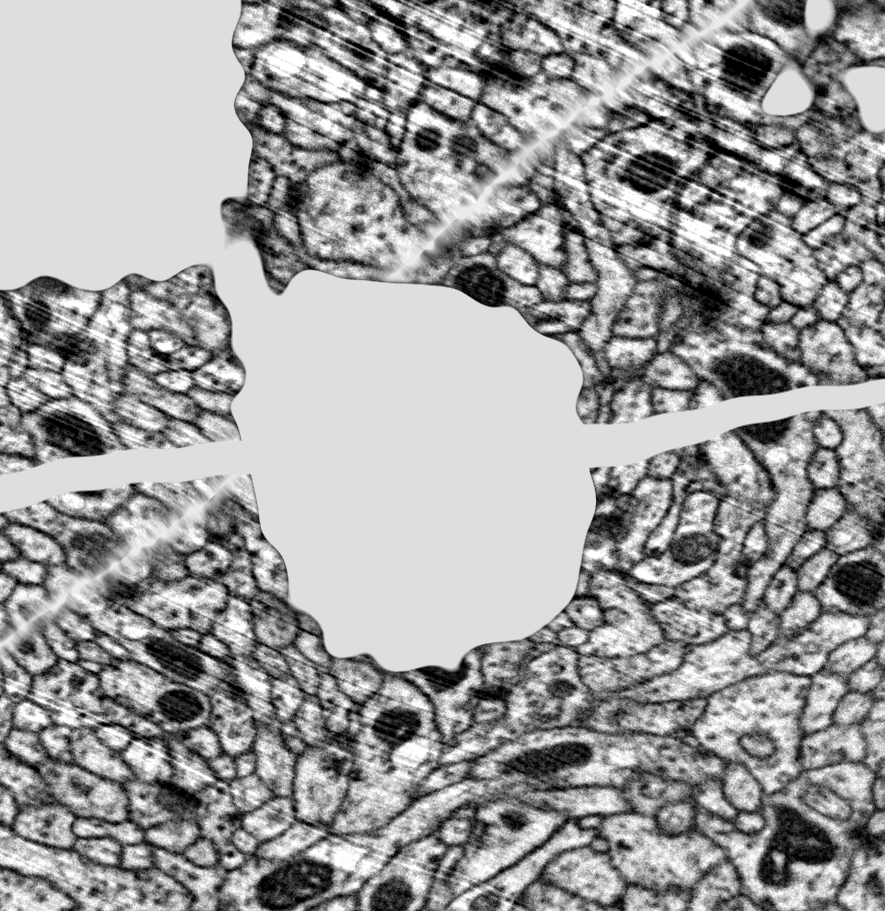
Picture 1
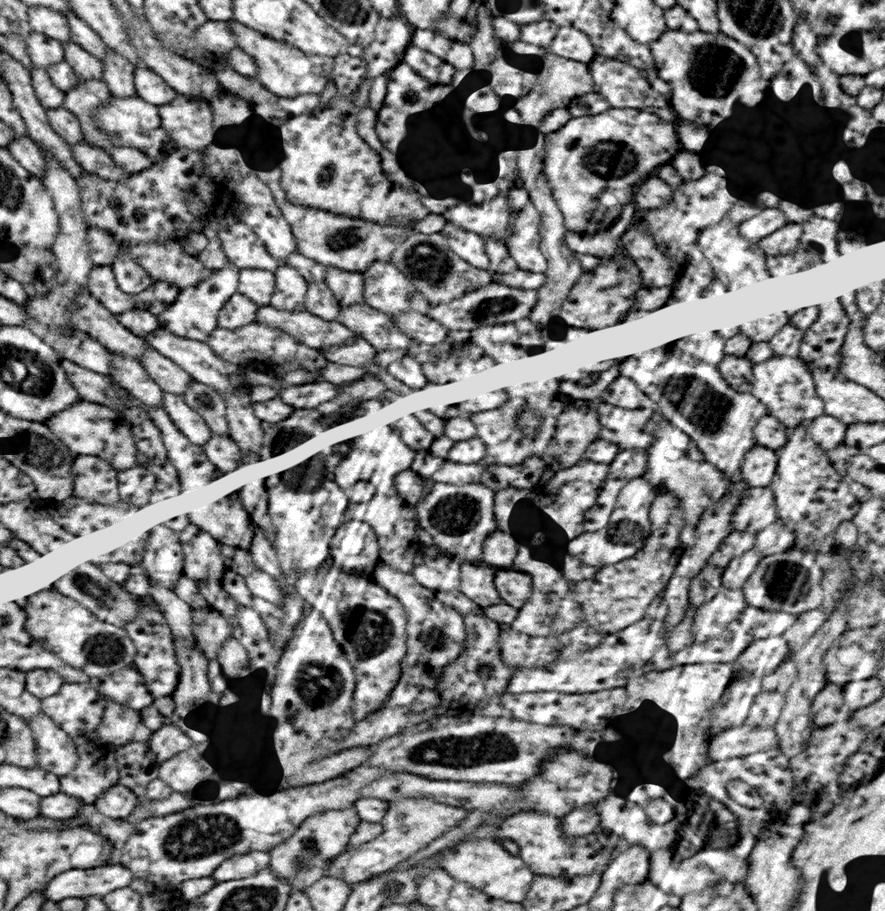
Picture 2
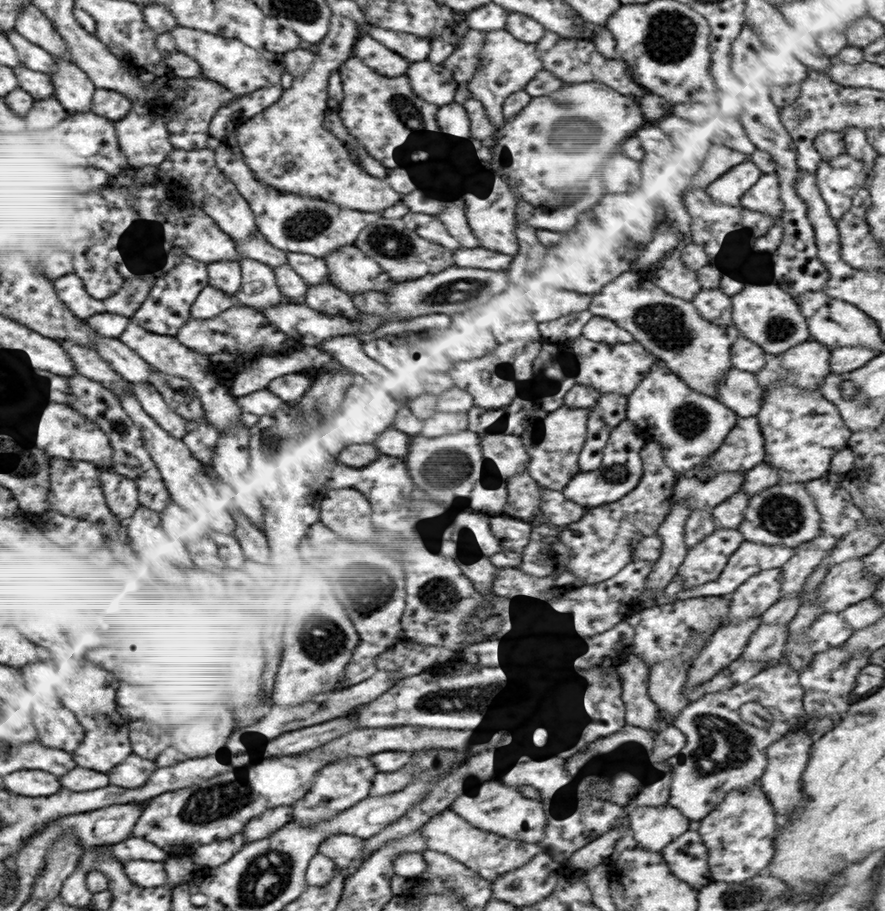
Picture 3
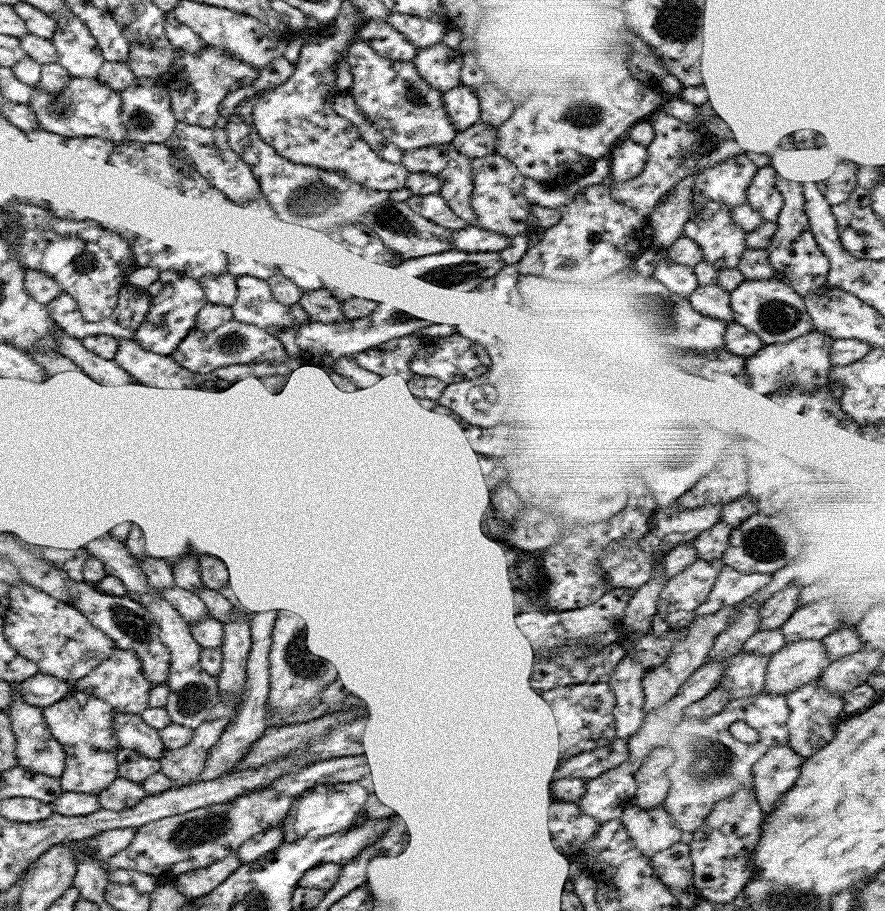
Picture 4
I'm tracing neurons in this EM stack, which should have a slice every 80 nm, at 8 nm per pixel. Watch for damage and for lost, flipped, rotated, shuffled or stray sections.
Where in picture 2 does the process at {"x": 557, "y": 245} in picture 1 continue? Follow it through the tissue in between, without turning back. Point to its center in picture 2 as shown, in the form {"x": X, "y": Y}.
{"x": 492, "y": 219}

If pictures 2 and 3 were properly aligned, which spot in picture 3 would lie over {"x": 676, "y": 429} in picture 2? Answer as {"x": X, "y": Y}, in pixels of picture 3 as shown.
{"x": 660, "y": 363}

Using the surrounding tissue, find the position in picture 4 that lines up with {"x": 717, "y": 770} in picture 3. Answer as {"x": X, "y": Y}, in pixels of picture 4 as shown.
{"x": 708, "y": 786}

